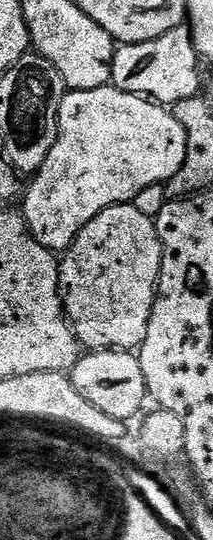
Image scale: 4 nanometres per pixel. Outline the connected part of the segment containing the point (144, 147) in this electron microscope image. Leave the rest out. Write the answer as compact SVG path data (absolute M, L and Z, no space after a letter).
M113 84L99 89L75 89L67 92L60 103L58 112L58 134L56 143L52 143L52 151L48 151L48 159L38 172L33 174L34 181L25 186L24 200L20 208L26 217L30 234L45 249L65 251L80 235L80 231L100 211L113 205L125 205L133 202L144 187L165 185L184 167L188 139L180 119L167 106L150 100L149 97L137 97L115 89Z

